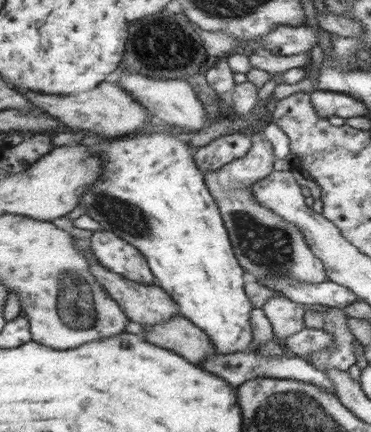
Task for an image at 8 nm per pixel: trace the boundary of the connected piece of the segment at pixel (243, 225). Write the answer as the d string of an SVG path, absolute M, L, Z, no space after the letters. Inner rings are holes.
M258 133L254 138L254 145L244 158L204 176L224 215L236 257L240 259L241 266L247 270L250 277L256 280L290 278L309 284L329 280L324 262L307 244L301 228L274 210L264 207L251 196L251 183L273 174L277 162L271 142L261 139Z

